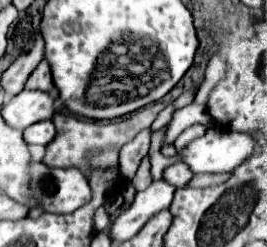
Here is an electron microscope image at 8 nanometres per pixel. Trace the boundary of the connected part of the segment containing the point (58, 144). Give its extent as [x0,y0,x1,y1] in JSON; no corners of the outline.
[44,102,166,170]

